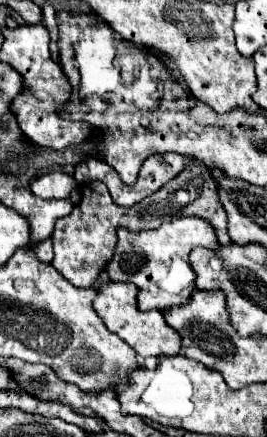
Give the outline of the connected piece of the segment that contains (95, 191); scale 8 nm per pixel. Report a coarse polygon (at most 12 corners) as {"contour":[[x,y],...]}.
{"contour":[[207,166],[181,170],[133,206],[101,182],[55,224],[53,268],[93,286],[113,258],[117,228],[207,218],[231,246],[227,214]]}

